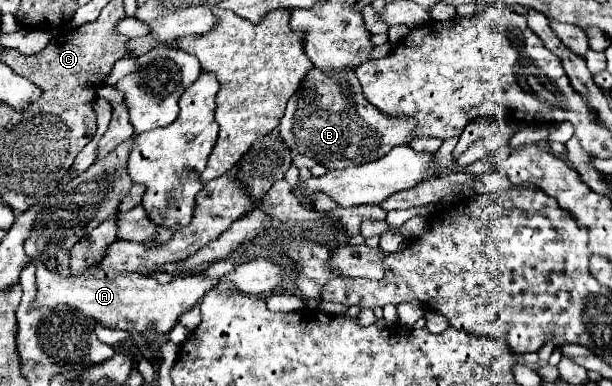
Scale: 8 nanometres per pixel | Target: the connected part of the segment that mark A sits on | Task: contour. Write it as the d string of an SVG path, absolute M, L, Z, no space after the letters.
M37 261L35 267L37 267L37 297L33 301L33 307L69 305L93 317L97 323L103 323L105 327L125 329L137 335L143 335L149 329L157 333L171 331L179 317L193 305L197 305L199 299L219 283L219 279L189 275L161 285L157 283L157 279L143 277L139 273L107 275L103 269L87 267L77 275L59 275L51 273L43 261Z

